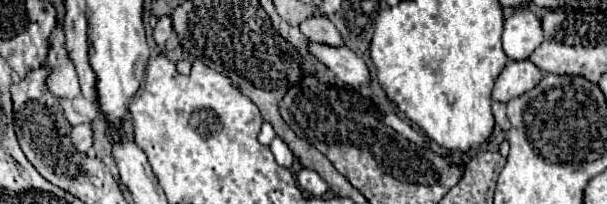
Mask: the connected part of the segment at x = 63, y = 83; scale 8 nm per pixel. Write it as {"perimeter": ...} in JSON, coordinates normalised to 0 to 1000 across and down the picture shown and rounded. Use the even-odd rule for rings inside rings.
{"perimeter":[[[99,123],[82,172],[82,250],[79,250],[76,319],[89,338],[86,368],[79,377],[79,426],[96,485],[99,475],[125,485],[135,466],[122,319],[112,299],[105,250],[105,152],[99,142]]]}

